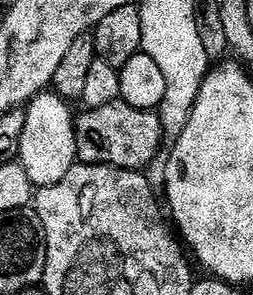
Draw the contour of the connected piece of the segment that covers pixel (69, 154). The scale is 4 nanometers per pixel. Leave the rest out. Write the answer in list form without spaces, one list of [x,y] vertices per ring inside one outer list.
[[[53,91],[37,94],[26,110],[25,131],[21,131],[21,147],[18,162],[25,167],[32,186],[42,187],[61,183],[65,175],[77,163],[75,156],[75,117],[70,113],[68,102]]]

